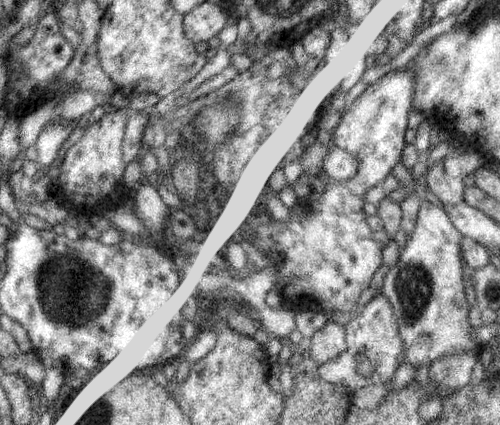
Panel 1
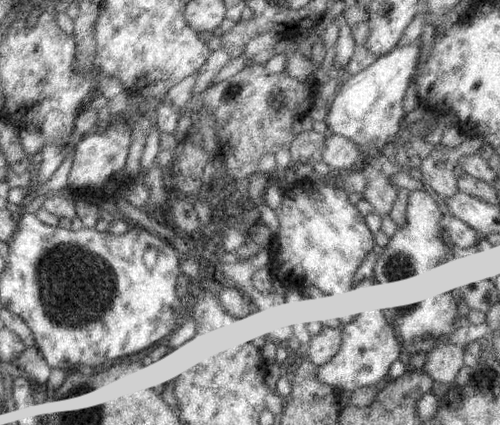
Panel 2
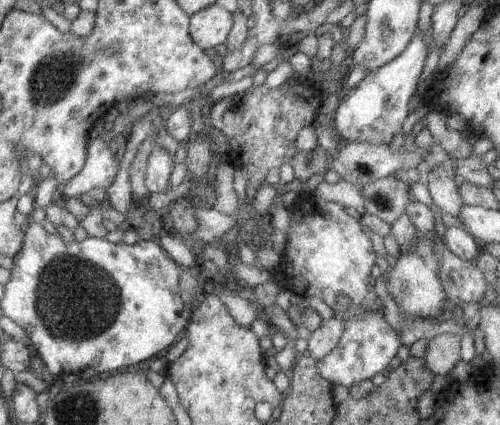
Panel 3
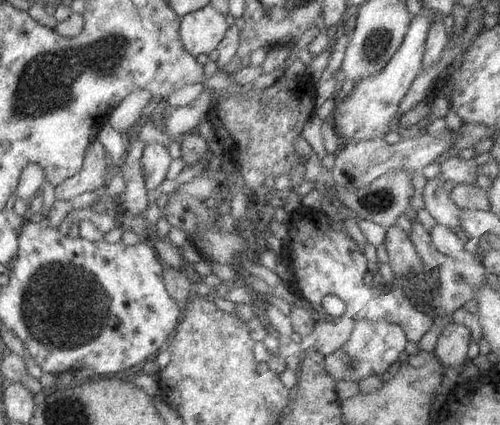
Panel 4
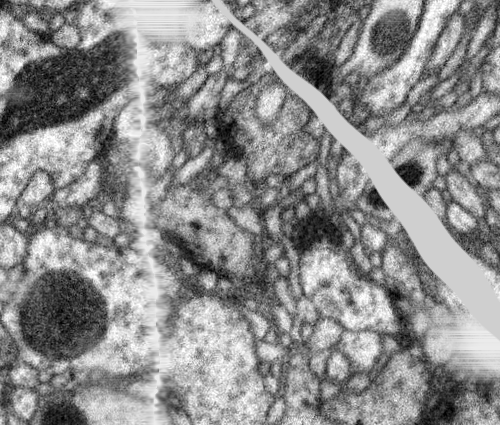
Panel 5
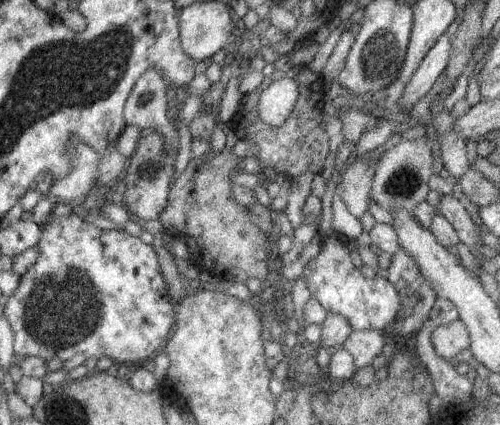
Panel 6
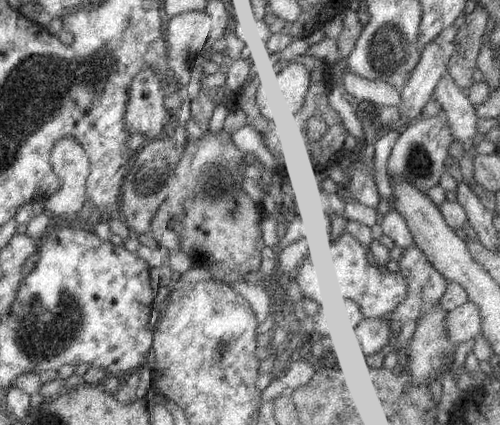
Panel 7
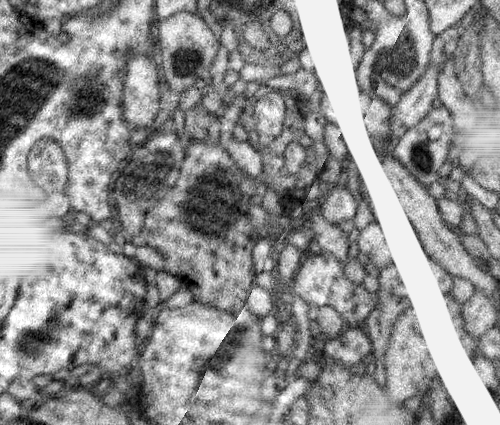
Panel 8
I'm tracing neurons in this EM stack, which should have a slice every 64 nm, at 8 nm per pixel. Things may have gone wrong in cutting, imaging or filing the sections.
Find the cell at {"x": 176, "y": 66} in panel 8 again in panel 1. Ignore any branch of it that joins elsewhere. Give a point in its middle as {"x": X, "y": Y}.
{"x": 208, "y": 20}

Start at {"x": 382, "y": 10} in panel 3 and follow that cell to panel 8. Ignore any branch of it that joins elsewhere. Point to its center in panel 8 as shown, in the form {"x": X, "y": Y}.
{"x": 400, "y": 51}

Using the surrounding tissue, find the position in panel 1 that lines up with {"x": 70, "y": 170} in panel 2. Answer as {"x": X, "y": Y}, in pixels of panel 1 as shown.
{"x": 64, "y": 172}

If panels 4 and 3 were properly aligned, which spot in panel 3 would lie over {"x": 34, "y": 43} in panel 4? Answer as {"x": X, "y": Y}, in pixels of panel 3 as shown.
{"x": 42, "y": 39}

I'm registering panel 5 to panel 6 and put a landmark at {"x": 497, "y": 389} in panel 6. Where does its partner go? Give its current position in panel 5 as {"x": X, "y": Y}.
{"x": 492, "y": 388}

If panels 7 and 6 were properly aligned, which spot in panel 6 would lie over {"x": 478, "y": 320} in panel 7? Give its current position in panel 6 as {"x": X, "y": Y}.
{"x": 468, "y": 333}

